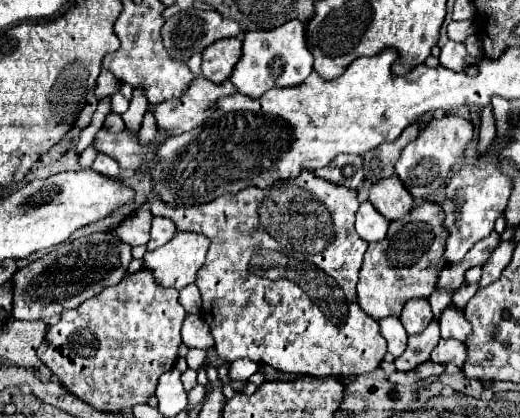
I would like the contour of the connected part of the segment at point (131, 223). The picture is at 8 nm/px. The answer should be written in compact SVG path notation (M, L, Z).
M139 207L139 209L135 209L133 215L125 217L125 219L117 225L115 235L117 235L123 243L127 243L127 245L131 245L131 247L147 245L151 219L153 219L153 215L151 215L145 207Z

